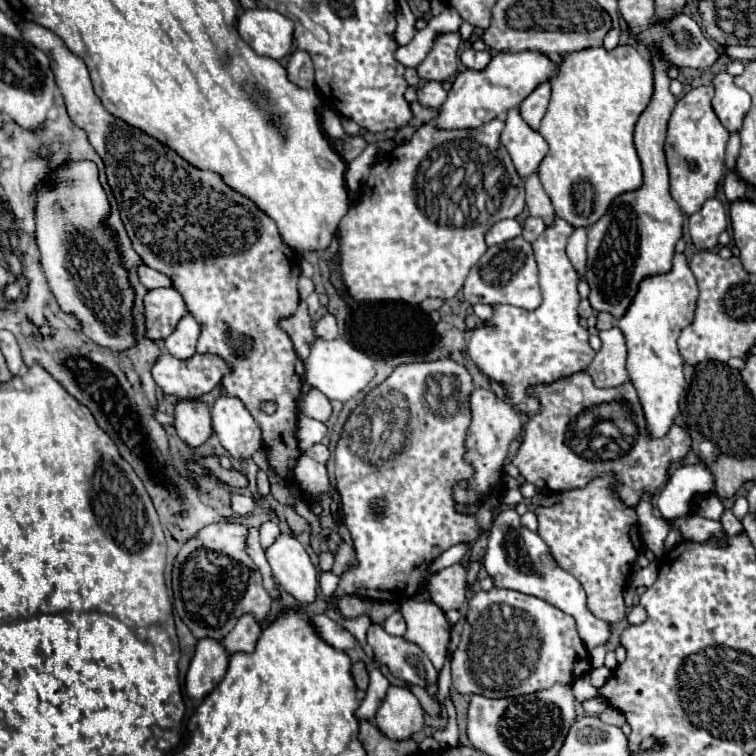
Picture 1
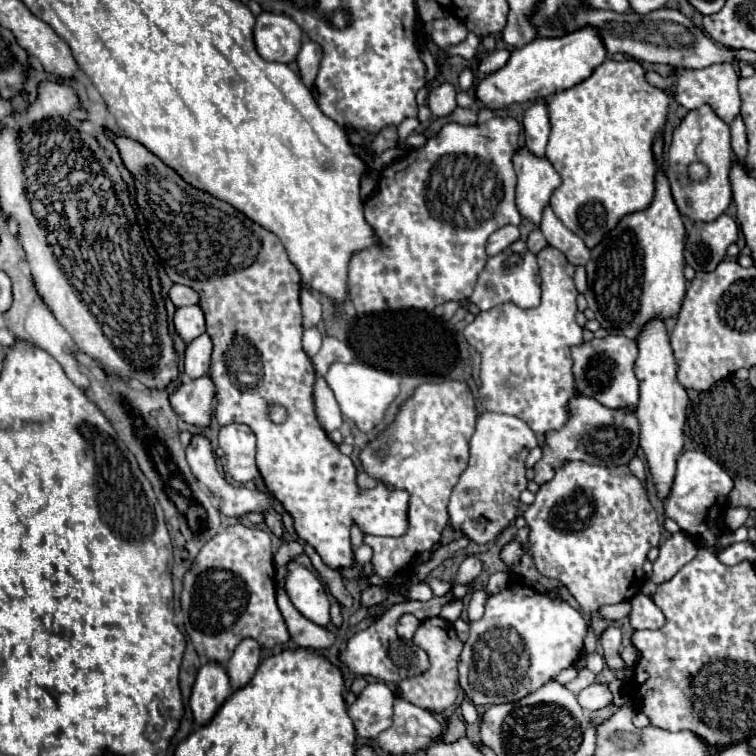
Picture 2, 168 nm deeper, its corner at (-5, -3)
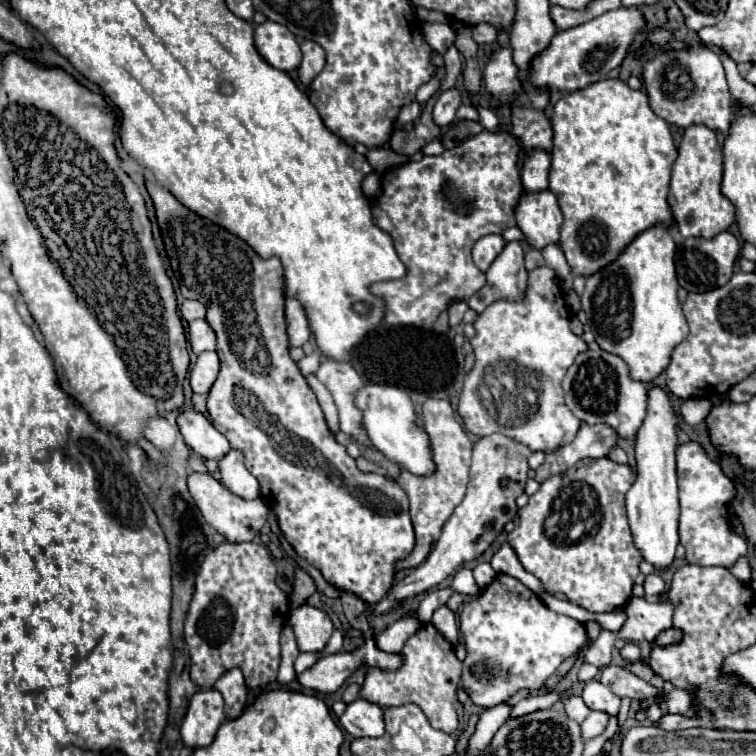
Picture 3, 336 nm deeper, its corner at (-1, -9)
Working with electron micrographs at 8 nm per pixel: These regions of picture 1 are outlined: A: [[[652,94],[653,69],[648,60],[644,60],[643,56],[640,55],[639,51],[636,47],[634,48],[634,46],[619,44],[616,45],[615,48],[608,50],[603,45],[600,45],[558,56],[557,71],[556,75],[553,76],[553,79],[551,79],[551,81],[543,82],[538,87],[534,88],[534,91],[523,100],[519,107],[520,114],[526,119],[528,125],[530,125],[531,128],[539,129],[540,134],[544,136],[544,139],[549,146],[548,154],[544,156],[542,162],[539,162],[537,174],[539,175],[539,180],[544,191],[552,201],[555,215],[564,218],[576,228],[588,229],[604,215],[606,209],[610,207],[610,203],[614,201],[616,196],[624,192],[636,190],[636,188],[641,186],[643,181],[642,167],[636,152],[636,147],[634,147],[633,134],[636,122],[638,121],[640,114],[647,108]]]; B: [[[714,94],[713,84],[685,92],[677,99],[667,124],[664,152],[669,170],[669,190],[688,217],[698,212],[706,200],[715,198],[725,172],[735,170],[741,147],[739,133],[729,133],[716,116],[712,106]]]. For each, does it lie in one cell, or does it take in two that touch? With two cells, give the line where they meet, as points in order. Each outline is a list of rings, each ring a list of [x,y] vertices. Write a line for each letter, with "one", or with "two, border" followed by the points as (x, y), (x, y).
A: two, border (551, 81), (549, 102), (541, 118), (539, 128)
B: two, border (730, 133), (724, 150), (724, 168), (726, 170)

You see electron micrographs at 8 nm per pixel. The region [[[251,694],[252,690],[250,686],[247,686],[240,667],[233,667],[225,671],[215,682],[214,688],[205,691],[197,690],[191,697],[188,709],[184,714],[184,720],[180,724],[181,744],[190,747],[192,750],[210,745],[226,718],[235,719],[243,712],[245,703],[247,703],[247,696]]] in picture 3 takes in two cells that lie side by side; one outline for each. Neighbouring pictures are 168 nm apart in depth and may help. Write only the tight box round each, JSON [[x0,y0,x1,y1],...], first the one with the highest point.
[[214,667,252,719],[180,688,225,750]]

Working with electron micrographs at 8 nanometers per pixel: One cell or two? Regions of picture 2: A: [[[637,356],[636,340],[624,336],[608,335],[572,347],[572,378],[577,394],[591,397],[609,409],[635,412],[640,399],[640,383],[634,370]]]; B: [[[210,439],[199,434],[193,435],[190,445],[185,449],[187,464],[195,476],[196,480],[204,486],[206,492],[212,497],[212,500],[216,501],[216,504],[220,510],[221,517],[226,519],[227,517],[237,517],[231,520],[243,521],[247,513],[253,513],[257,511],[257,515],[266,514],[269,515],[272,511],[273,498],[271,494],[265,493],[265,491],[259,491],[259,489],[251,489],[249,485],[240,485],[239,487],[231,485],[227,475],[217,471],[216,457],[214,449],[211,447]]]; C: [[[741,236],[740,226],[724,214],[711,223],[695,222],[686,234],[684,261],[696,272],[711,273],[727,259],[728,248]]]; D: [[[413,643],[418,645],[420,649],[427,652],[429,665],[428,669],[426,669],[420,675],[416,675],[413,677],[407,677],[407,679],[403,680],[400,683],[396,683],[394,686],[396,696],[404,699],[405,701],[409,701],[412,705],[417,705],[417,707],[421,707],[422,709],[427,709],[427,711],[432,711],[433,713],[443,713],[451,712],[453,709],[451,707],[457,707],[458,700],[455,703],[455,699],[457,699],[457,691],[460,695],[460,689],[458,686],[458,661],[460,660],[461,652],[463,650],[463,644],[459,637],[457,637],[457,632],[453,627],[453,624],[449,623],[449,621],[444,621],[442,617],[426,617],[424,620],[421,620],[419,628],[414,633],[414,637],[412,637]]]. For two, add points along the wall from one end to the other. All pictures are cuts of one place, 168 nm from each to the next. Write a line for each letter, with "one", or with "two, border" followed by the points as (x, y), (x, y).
A: one
B: one
C: one
D: one

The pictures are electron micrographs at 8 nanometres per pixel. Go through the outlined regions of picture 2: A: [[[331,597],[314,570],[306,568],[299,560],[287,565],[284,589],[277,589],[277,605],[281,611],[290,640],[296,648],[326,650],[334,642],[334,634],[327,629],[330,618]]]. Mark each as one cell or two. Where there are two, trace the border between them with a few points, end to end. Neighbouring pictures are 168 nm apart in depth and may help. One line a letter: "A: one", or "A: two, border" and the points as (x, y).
A: two, border (284, 589), (290, 602), (308, 620), (326, 628)

